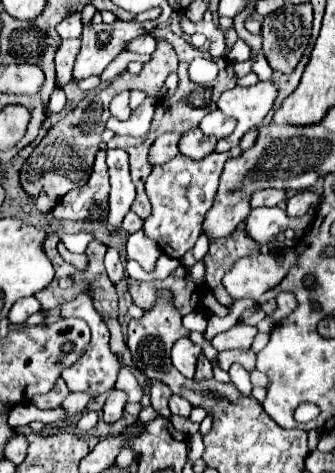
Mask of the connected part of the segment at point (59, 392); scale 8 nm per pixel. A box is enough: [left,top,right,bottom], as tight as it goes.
[32,378,70,410]

